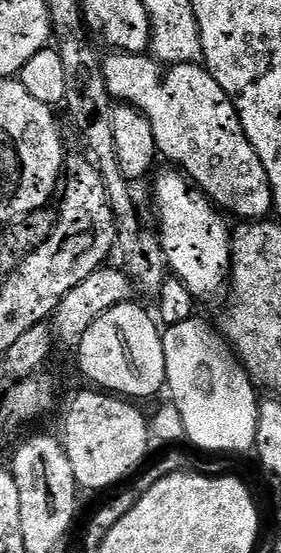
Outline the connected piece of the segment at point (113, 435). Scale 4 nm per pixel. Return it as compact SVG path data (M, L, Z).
M104 391L92 392L96 393L78 394L73 399L72 406L68 409L68 414L64 417L62 444L66 455L70 459L70 467L74 471L74 479L81 490L108 489L111 485L117 484L116 486L119 486L121 484L119 481L123 477L130 476L129 478L131 478L145 464L144 456L148 453L148 441L150 442L149 418L147 416L144 418L132 406L135 404L131 400L121 399L119 396L109 395Z

